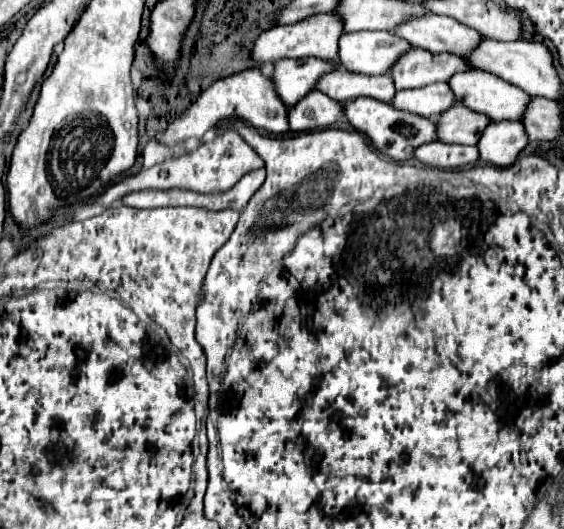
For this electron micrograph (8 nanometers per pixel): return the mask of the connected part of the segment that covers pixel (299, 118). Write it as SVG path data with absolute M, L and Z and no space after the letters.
M312 90L288 110L288 124L292 132L320 130L332 126L342 116L342 104L326 94Z

